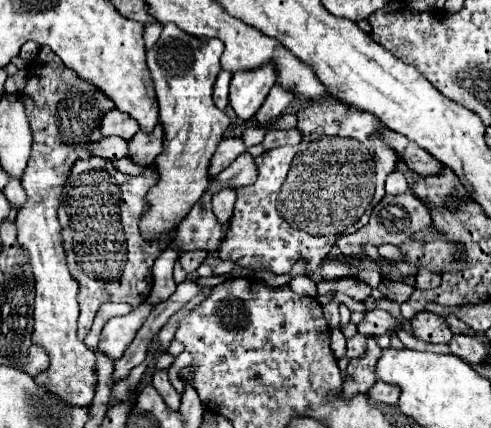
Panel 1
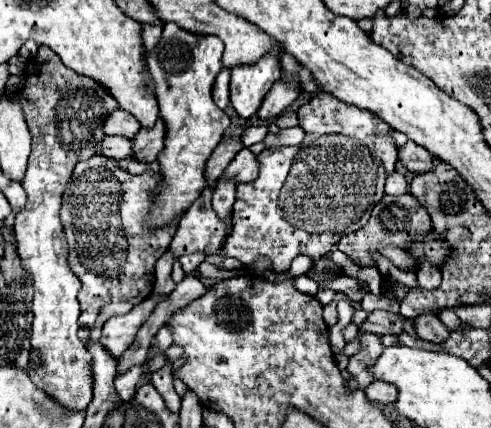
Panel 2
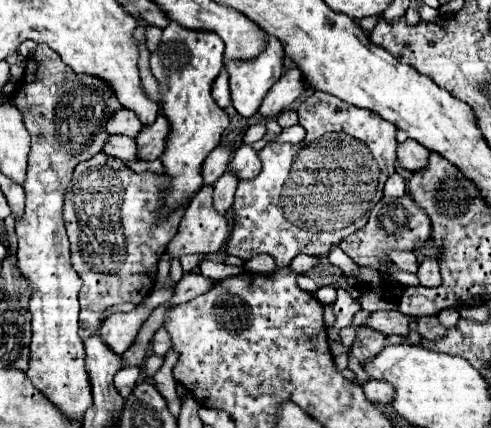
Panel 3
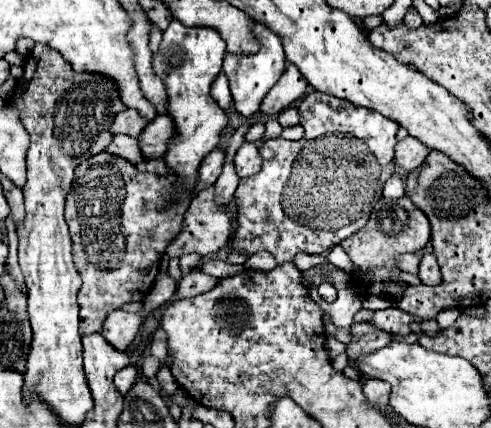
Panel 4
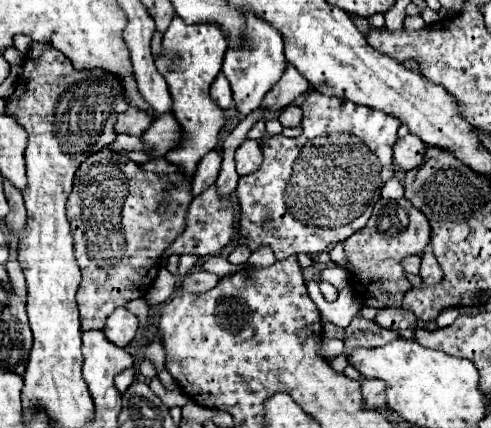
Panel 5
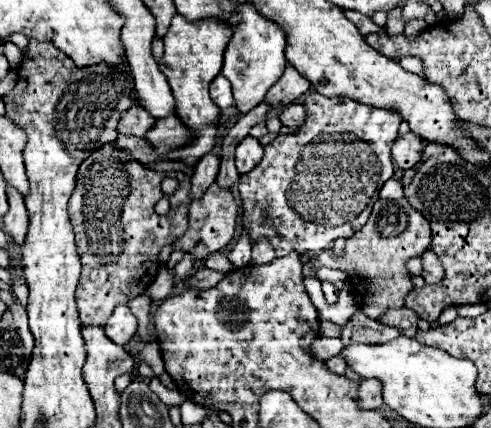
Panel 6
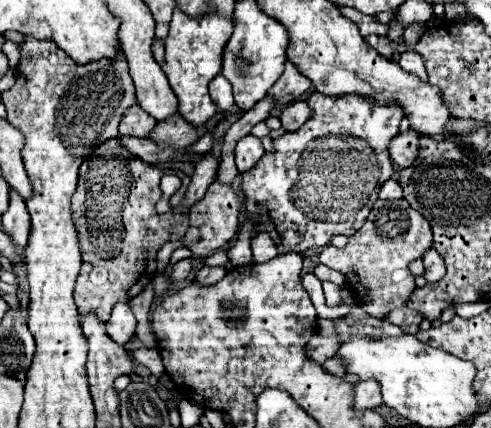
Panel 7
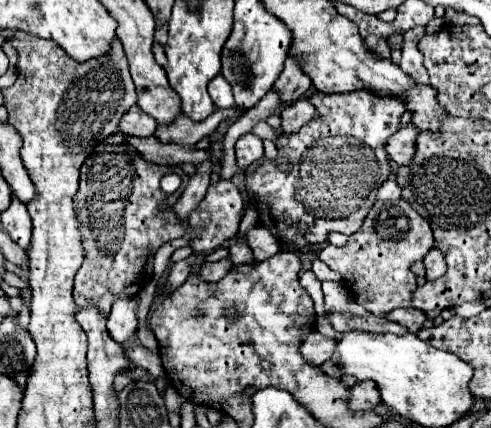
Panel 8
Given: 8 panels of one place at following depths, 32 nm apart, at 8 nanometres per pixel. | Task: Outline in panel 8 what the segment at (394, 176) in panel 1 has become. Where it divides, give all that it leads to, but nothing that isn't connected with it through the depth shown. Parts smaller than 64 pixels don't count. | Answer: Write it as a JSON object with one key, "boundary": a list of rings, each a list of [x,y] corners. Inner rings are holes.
{"boundary":[[[388,178],[388,180],[380,186],[378,198],[380,198],[380,200],[398,200],[398,198],[400,198],[400,186],[396,184],[394,178]]]}

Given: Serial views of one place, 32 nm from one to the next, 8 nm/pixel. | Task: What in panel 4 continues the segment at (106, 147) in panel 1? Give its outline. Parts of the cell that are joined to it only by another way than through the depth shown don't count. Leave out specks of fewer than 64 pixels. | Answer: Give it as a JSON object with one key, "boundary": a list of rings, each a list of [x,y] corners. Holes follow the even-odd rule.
{"boundary":[[[118,134],[112,138],[112,144],[108,144],[106,148],[108,154],[114,154],[114,156],[120,156],[124,160],[130,160],[132,164],[138,164],[144,160],[144,156],[140,154],[140,146],[138,146],[138,140],[132,138],[132,136],[124,136],[124,134]]]}

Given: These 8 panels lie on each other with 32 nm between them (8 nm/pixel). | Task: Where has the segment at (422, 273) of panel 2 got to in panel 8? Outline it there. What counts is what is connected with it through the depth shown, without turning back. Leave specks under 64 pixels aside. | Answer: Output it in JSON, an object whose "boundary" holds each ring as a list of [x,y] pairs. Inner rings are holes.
{"boundary":[[[432,248],[424,256],[424,266],[426,266],[426,280],[438,280],[446,272],[446,262],[442,252],[438,252],[438,248]]]}

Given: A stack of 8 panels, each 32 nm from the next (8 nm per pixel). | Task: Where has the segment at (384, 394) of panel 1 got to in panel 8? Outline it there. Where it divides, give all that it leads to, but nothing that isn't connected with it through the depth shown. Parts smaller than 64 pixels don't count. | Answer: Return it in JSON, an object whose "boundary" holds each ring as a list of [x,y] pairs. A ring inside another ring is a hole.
{"boundary":[[[372,380],[358,382],[350,390],[350,402],[348,402],[350,410],[374,410],[380,402],[382,402],[380,392]]]}

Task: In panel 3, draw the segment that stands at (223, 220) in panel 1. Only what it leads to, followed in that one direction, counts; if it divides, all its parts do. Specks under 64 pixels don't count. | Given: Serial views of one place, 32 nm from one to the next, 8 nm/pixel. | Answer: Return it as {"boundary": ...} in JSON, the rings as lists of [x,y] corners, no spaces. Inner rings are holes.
{"boundary":[[[224,172],[218,182],[214,184],[214,208],[226,216],[228,210],[232,208],[232,202],[234,202],[234,192],[236,192],[236,176],[232,176],[232,172]]]}

